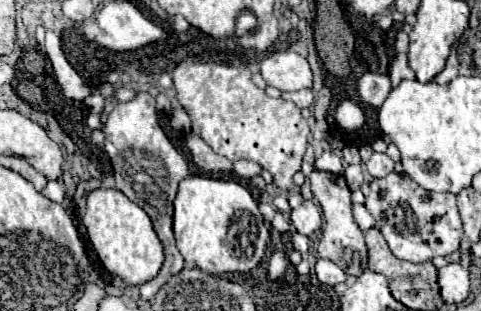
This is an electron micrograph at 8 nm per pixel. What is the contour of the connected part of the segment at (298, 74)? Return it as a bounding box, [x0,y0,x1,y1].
[260,50,312,92]

